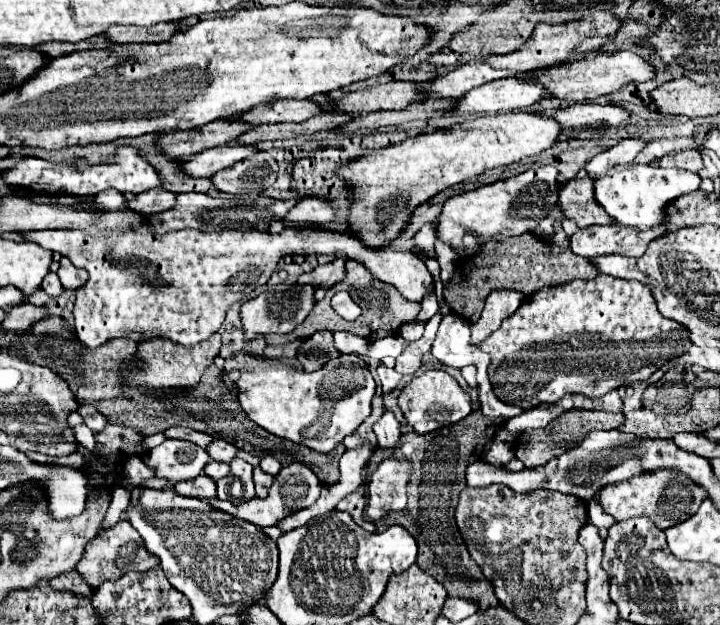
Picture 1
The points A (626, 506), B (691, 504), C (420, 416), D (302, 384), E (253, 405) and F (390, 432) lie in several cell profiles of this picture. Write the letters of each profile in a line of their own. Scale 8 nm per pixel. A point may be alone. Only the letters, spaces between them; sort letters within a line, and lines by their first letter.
A B
C
D E
F

